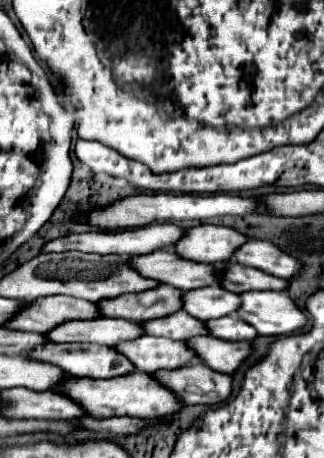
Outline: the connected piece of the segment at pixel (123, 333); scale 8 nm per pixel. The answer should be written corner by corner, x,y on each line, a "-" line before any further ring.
92,318
92,320
66,320
44,336
52,342
88,342
116,346
116,342
136,338
136,322
120,318

